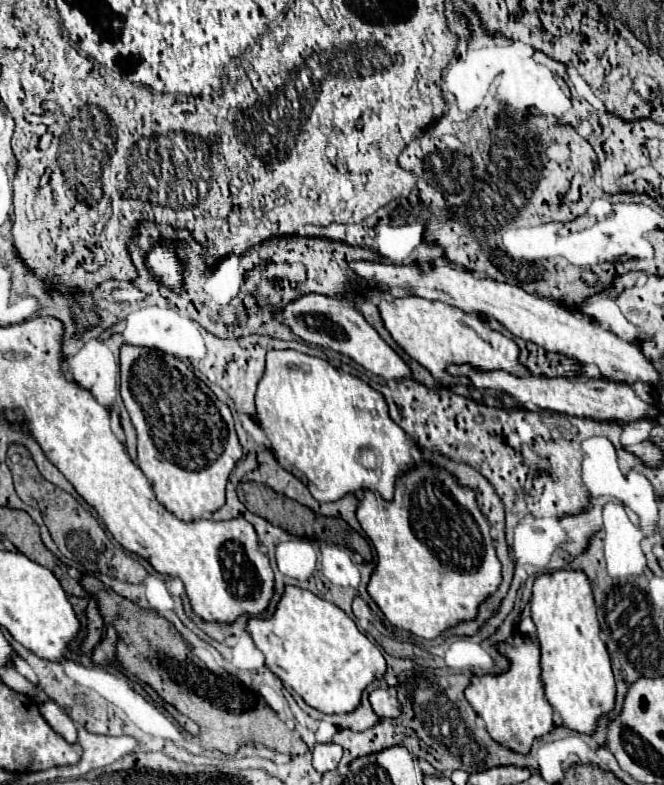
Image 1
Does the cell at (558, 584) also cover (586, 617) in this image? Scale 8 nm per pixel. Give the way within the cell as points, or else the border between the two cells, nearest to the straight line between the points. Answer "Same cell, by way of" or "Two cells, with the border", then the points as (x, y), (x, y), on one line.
Same cell, by way of (579, 596)

